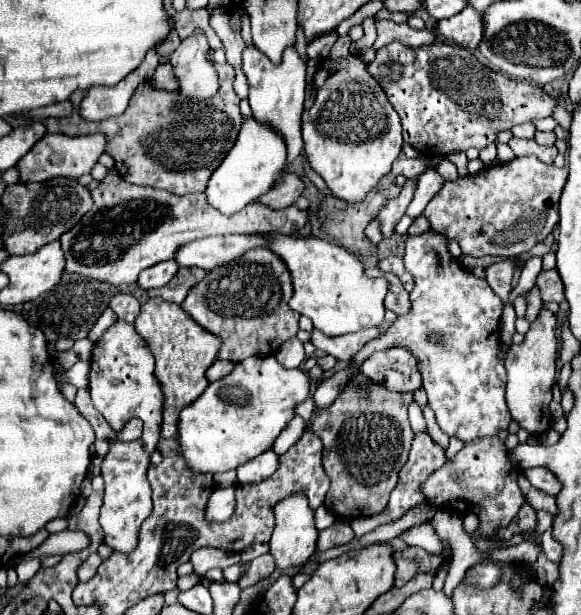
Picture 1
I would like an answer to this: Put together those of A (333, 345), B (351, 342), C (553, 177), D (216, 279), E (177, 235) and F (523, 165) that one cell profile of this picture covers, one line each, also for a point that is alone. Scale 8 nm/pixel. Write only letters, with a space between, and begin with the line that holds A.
A B
C F
D
E

